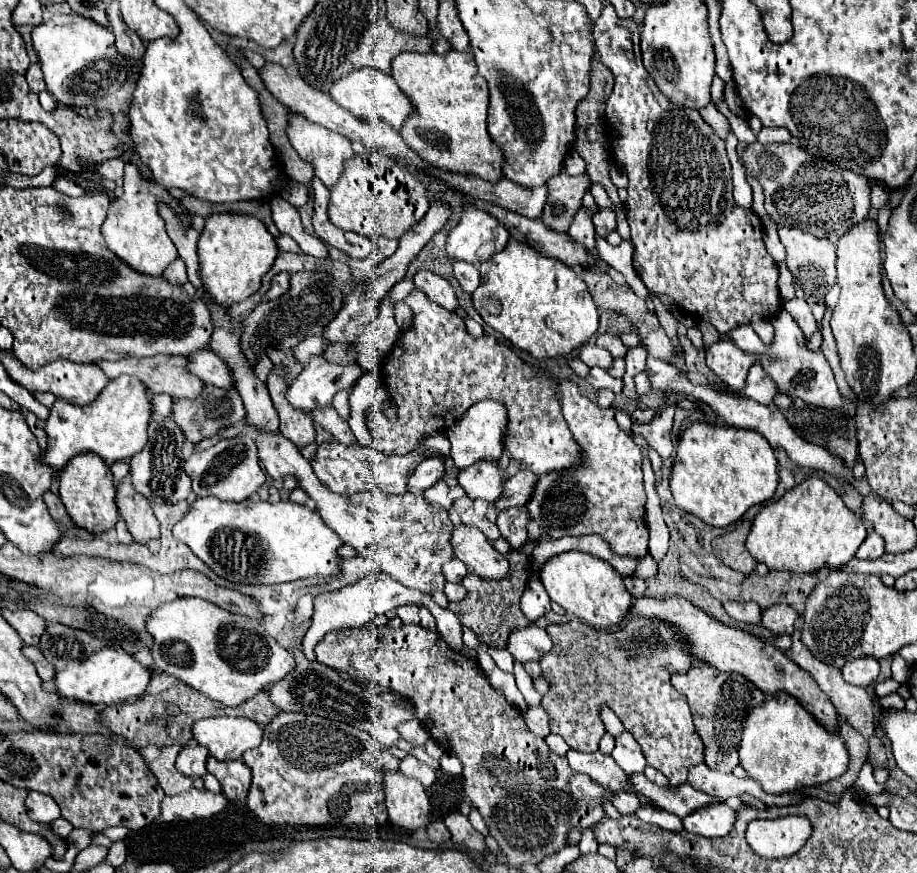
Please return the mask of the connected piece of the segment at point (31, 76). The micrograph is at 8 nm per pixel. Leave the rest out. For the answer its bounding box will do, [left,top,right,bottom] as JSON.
[26,61,46,93]

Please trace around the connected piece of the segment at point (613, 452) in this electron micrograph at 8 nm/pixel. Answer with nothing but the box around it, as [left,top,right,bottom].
[526,371,648,559]

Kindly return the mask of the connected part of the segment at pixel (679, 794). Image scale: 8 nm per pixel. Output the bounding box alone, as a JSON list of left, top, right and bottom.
[630,773,722,819]

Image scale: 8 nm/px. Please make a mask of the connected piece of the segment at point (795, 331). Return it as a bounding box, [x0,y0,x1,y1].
[726,311,844,409]

